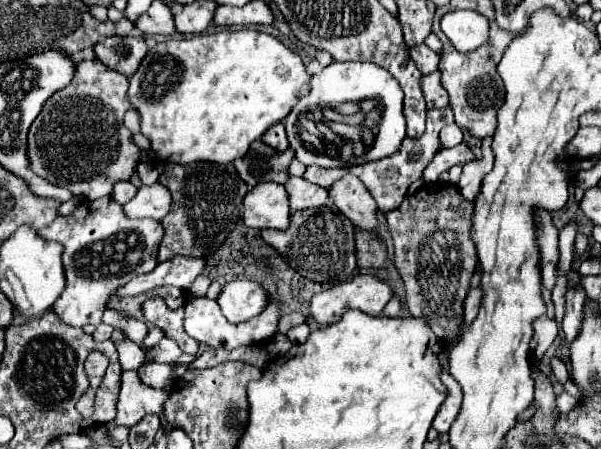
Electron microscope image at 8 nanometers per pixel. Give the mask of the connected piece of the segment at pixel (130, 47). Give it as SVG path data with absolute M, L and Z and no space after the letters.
M108 37L94 47L98 61L124 75L134 75L144 55L148 53L146 41L140 37Z

